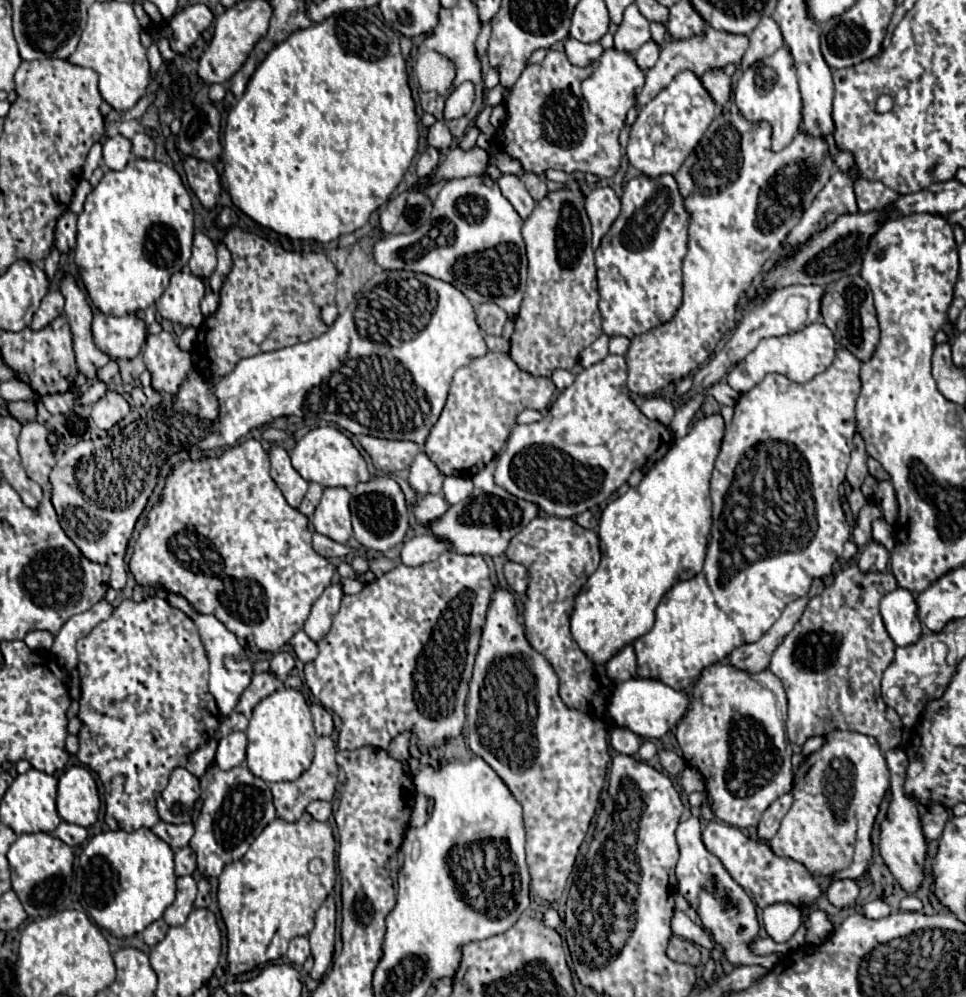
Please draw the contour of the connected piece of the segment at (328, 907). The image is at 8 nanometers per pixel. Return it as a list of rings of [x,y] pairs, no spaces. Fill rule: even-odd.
[[[328,896],[326,902],[320,906],[316,912],[314,920],[314,930],[308,934],[310,940],[310,950],[314,958],[314,968],[310,976],[314,980],[320,980],[330,962],[332,962],[332,952],[334,952],[334,922],[336,922],[336,908],[334,908],[334,898]]]

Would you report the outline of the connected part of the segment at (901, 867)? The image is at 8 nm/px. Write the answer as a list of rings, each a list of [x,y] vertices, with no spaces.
[[[894,748],[890,752],[886,752],[886,762],[888,762],[888,770],[890,770],[890,806],[886,812],[886,818],[880,824],[880,836],[878,836],[878,850],[880,856],[884,860],[884,864],[888,866],[888,870],[894,874],[894,878],[900,882],[900,886],[906,892],[912,892],[920,886],[924,870],[922,864],[926,860],[926,838],[924,834],[920,834],[920,814],[918,814],[918,806],[916,800],[904,792],[904,780],[906,780],[906,768],[908,768],[908,756],[902,748]]]

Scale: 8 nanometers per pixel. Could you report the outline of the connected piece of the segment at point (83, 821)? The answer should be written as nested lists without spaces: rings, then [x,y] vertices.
[[[72,766],[58,778],[56,808],[60,818],[70,824],[88,828],[98,820],[98,788],[86,768]]]

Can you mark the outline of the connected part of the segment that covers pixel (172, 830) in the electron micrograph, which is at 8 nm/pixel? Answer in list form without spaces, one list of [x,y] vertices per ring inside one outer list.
[[[158,822],[152,832],[164,840],[172,850],[178,850],[178,848],[184,848],[192,834],[194,834],[194,826],[192,824],[168,824],[168,822]]]

